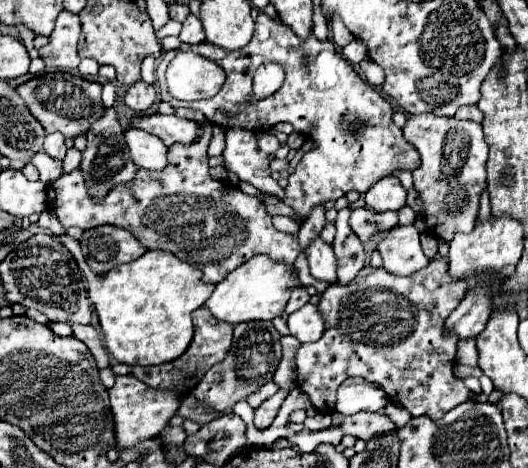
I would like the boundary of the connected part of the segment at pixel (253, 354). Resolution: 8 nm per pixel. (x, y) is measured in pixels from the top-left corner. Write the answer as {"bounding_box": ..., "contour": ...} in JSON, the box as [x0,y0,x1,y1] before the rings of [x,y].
{"bounding_box":[192,321,282,411],"contour":[[[272,321],[238,323],[234,329],[234,341],[228,355],[224,357],[224,361],[214,365],[202,377],[202,381],[196,385],[192,393],[198,397],[198,401],[218,411],[230,411],[236,401],[258,391],[266,381],[274,377],[280,359],[282,359],[282,345],[280,345],[280,337]]]}

